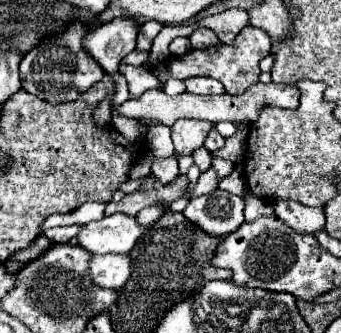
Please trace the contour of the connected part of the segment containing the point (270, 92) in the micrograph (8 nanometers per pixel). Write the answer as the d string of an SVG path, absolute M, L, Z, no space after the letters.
M257 82L253 88L247 88L243 94L239 96L231 96L231 94L219 94L219 96L193 96L189 92L179 94L179 96L169 96L163 90L147 90L141 98L137 100L127 100L125 104L121 104L117 108L119 114L127 116L127 118L149 118L149 120L157 120L165 126L173 126L175 120L179 118L197 118L197 120L209 120L213 124L221 122L221 120L229 120L229 122L255 122L259 118L259 112L265 106L277 106L277 108L287 108L293 110L299 106L299 92L295 86L291 84L261 84Z

